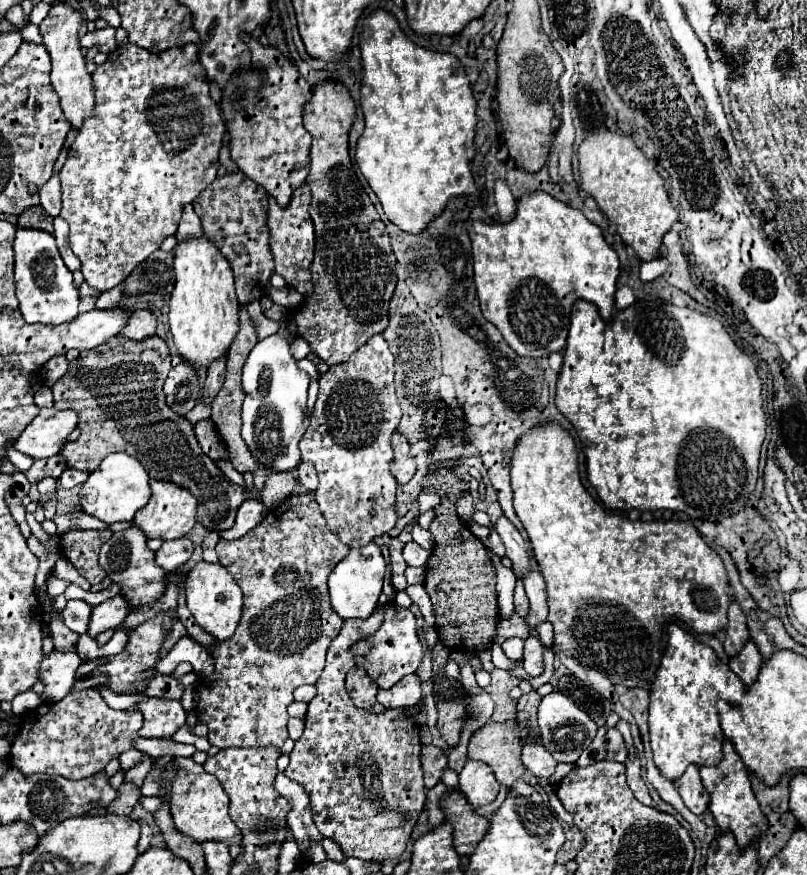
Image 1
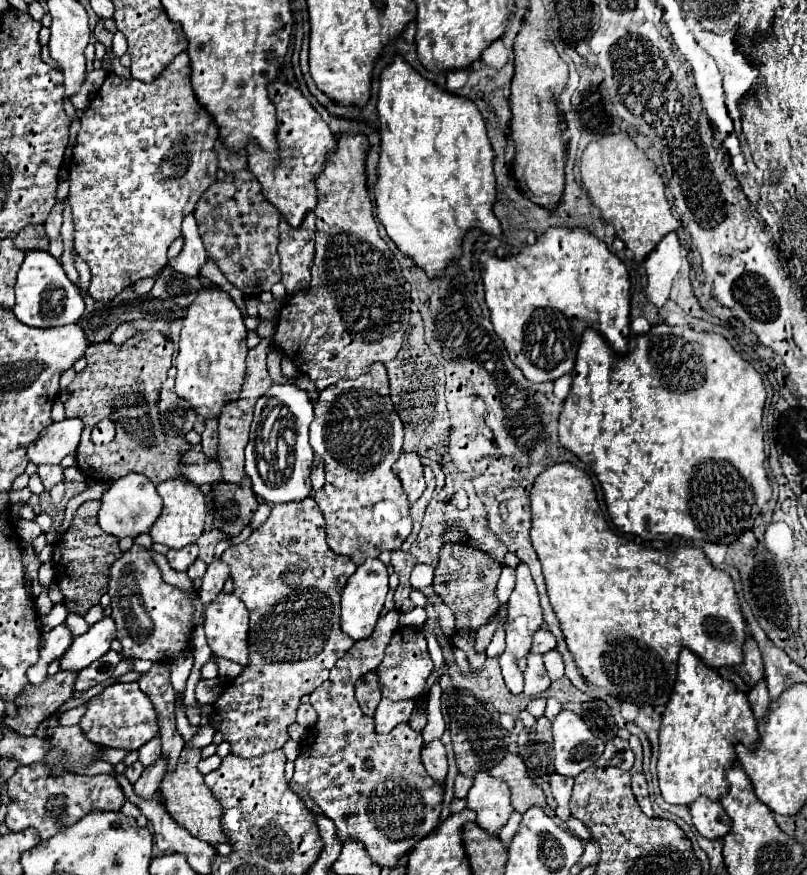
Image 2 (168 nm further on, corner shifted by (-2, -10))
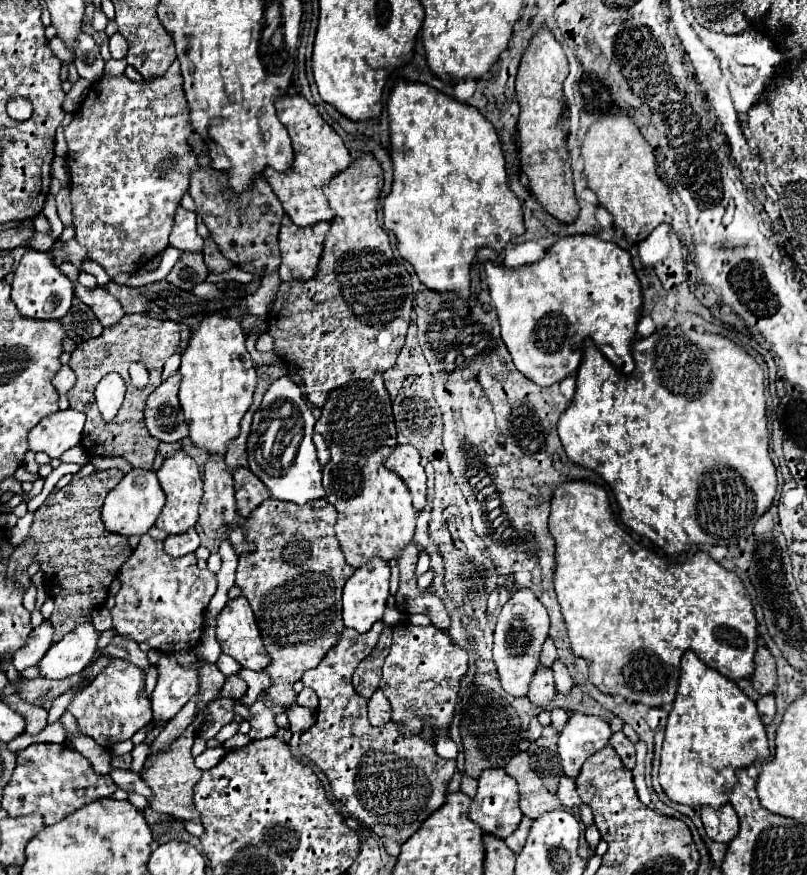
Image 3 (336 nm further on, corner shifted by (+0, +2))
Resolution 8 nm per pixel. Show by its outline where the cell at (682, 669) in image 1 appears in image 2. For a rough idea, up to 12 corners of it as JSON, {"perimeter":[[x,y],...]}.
{"perimeter":[[684,648],[660,728],[662,798],[728,794],[758,744],[746,694]]}

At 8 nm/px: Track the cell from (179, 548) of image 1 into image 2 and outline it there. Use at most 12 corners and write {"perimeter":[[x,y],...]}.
{"perimeter":[[198,546],[168,550],[172,570],[186,572],[198,558]]}

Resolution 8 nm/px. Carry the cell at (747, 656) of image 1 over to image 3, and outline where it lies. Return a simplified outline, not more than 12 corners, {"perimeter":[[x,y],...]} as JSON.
{"perimeter":[[772,694],[762,696],[756,702],[760,718],[770,724],[776,706]]}

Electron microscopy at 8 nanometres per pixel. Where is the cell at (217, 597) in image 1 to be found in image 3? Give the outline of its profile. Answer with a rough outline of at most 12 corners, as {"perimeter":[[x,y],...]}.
{"perimeter":[[244,596],[216,616],[222,652],[258,672],[268,654]]}

